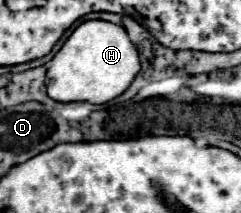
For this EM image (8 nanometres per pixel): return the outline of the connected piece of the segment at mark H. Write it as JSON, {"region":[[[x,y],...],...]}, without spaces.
{"region":[[[84,21],[48,63],[46,89],[48,97],[60,103],[108,103],[128,89],[138,71],[138,51],[120,25],[108,21]]]}

